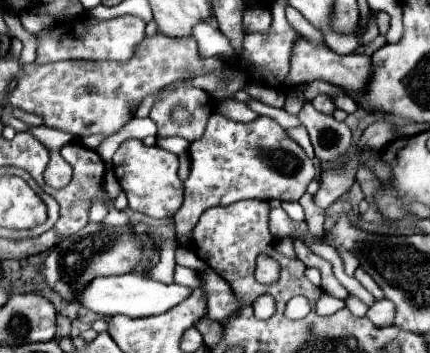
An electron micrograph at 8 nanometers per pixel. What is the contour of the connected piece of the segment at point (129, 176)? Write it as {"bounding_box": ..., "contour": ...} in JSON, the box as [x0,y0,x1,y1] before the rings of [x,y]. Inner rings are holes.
{"bounding_box":[112,139,183,219],"contour":[[[127,139],[119,145],[117,153],[112,157],[113,171],[129,199],[129,207],[133,211],[141,211],[149,217],[163,219],[173,217],[183,203],[183,183],[177,175],[179,157],[161,147],[145,147],[139,139]]]}

